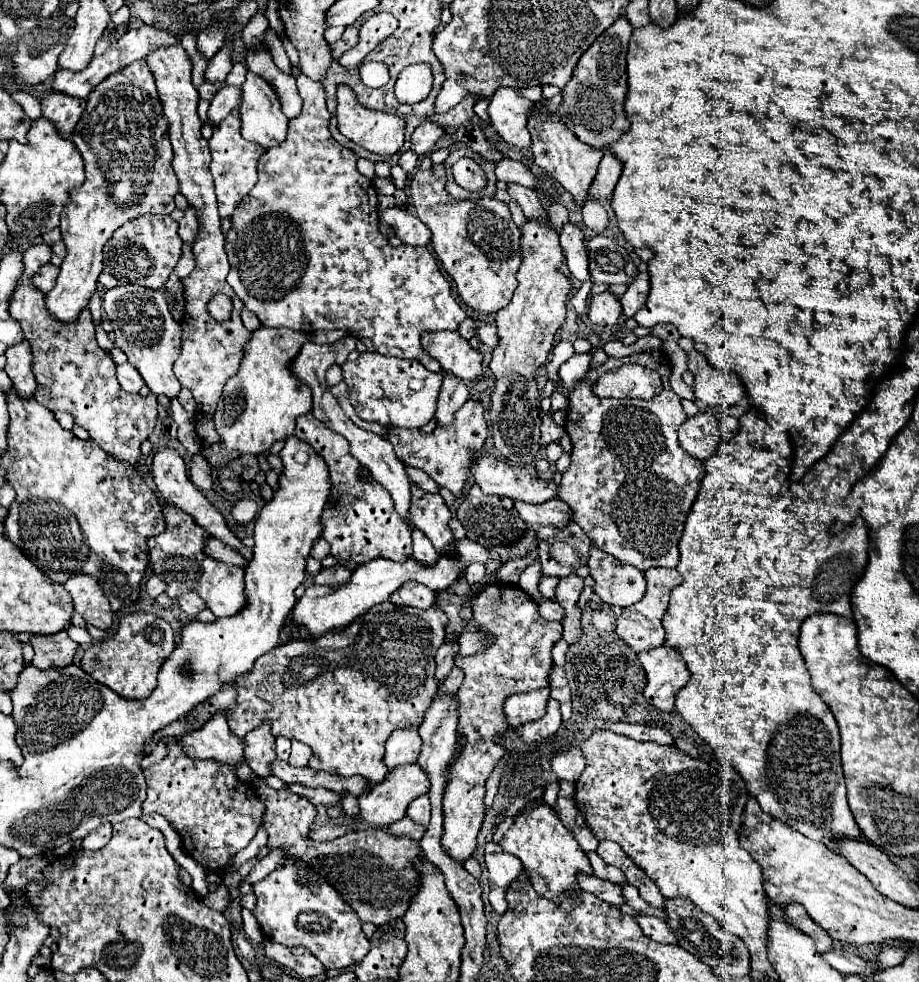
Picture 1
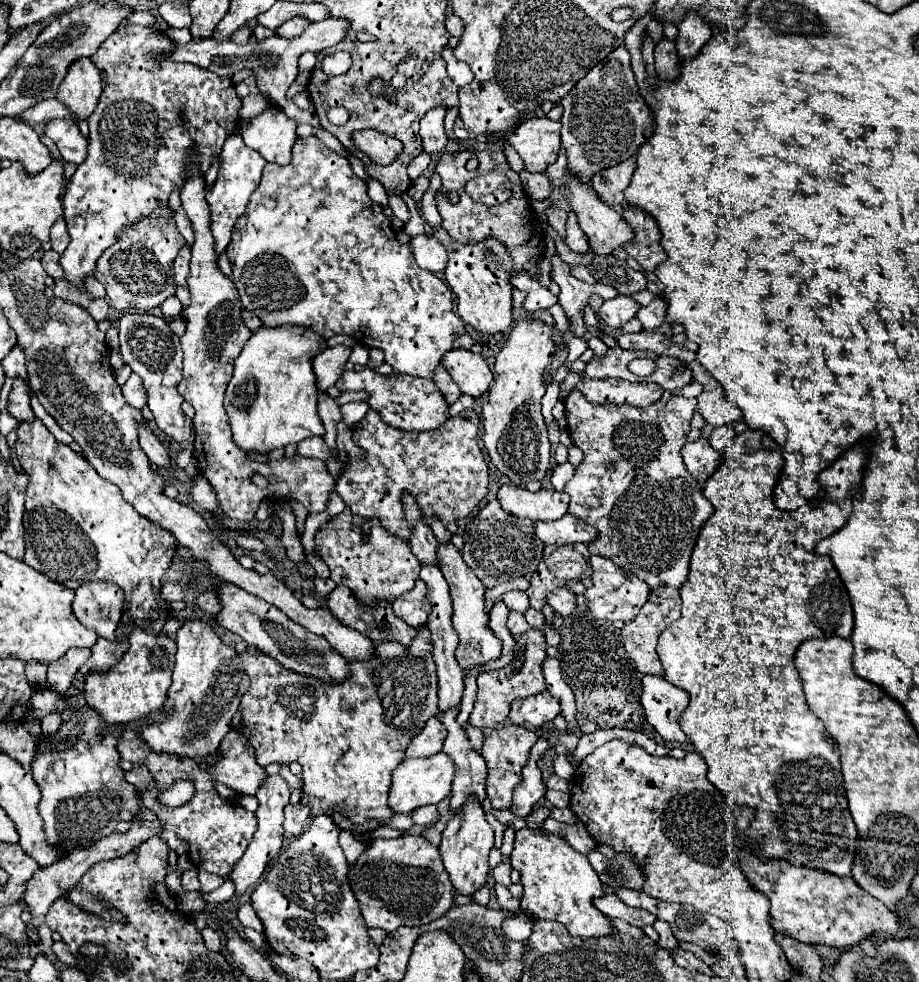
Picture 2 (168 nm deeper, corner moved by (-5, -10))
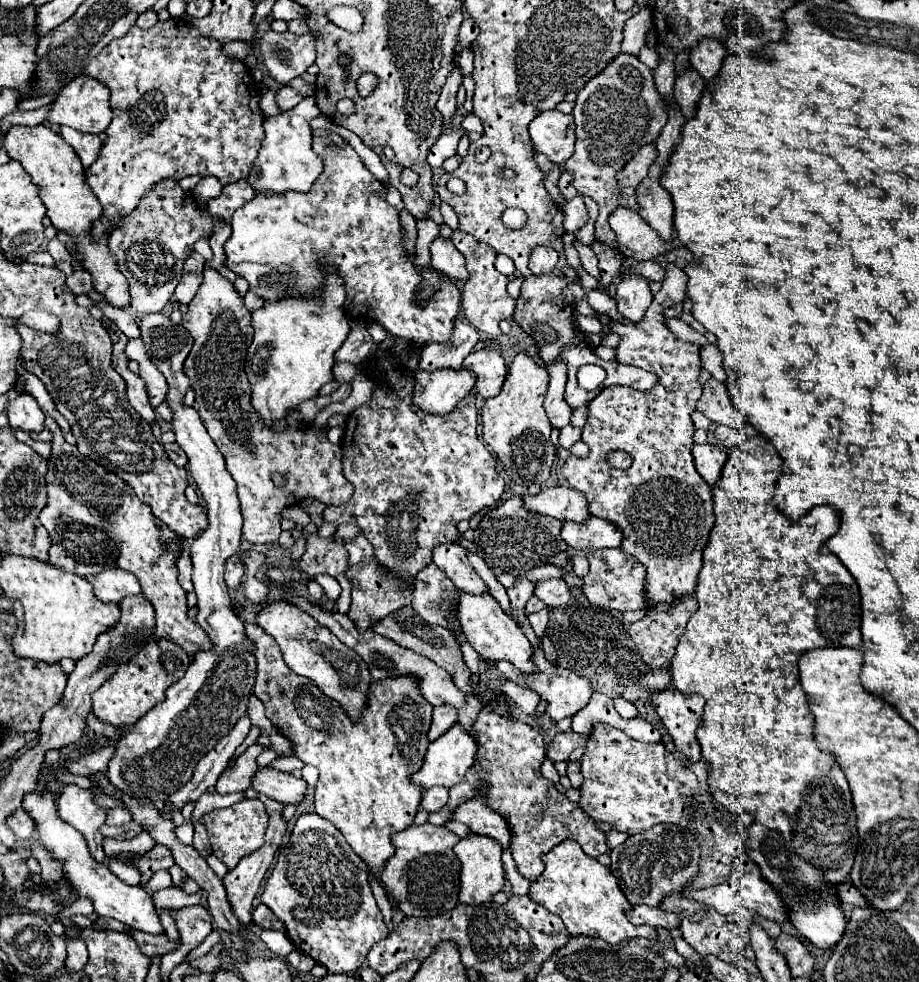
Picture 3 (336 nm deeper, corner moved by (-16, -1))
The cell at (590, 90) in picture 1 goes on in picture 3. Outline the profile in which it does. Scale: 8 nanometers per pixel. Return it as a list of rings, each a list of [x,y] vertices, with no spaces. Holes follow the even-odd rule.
[[[620,53],[600,75],[596,75],[596,79],[590,79],[578,91],[572,115],[576,121],[576,149],[564,167],[572,173],[576,191],[590,195],[600,207],[596,239],[608,247],[616,247],[616,237],[608,227],[608,215],[616,207],[636,209],[634,197],[618,195],[616,173],[632,159],[632,155],[636,155],[636,151],[640,151],[640,147],[658,139],[660,129],[668,121],[664,101],[654,85],[652,71],[636,55]]]

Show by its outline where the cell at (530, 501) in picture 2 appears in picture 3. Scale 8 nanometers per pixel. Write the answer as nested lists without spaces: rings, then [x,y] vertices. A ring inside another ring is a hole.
[[[562,485],[544,487],[536,495],[526,493],[522,497],[522,503],[524,503],[524,507],[528,507],[528,511],[550,515],[560,521],[582,523],[590,517],[584,493],[570,489],[570,487],[562,487]]]

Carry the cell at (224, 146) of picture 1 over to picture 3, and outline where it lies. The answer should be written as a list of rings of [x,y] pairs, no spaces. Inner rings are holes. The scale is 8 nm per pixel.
[[[240,179],[240,183],[232,183],[232,185],[224,187],[220,197],[214,197],[208,201],[208,213],[212,215],[212,219],[216,219],[216,231],[212,231],[212,239],[210,239],[210,247],[214,253],[210,265],[218,273],[228,277],[228,281],[232,283],[235,282],[237,276],[234,271],[224,267],[224,243],[226,243],[228,235],[232,235],[230,221],[232,221],[234,211],[240,209],[244,203],[248,203],[254,197],[256,195],[254,195],[248,179]]]

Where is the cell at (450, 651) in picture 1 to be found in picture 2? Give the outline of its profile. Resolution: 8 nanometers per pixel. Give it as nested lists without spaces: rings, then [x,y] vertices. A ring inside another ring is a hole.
[[[453,544],[439,546],[439,568],[443,578],[449,584],[451,600],[453,600],[453,628],[459,634],[459,648],[457,648],[457,662],[463,670],[497,660],[501,656],[501,640],[489,628],[489,614],[485,610],[485,588],[473,570],[463,562],[461,552]]]

